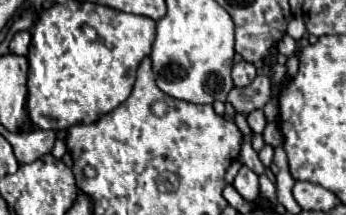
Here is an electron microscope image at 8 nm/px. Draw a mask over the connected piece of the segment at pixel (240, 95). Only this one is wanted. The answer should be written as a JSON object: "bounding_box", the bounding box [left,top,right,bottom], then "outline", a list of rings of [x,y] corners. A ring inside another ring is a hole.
{"bounding_box":[227,75,271,117],"outline":[[[259,75],[247,87],[233,87],[227,95],[227,103],[231,103],[231,107],[237,113],[247,117],[251,111],[263,109],[269,97],[271,97],[271,81],[269,77]]]}

